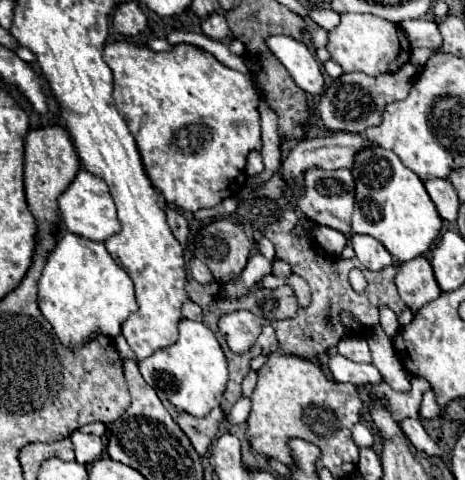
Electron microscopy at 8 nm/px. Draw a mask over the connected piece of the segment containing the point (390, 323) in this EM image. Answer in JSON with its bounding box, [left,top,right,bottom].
[380,308,398,340]

